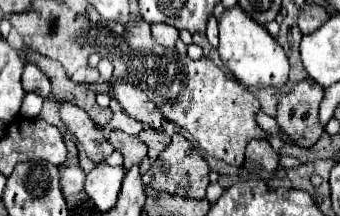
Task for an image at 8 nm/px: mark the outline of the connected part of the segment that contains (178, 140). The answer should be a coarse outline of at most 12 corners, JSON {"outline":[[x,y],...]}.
{"outline":[[182,135],[142,181],[158,191],[202,199],[210,167]]}

